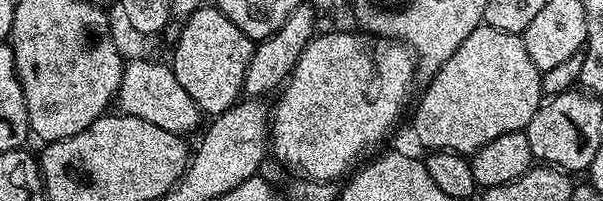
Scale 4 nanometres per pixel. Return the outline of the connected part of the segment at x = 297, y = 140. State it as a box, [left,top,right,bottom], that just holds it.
[269,30,415,182]

